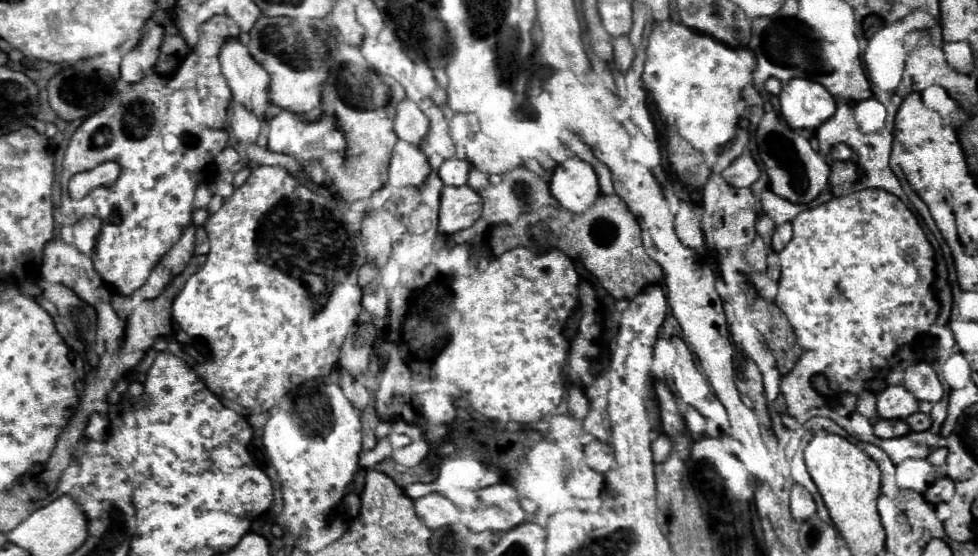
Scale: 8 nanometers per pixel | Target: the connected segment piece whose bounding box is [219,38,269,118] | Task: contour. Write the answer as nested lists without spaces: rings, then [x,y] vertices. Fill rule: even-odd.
[[[237,38],[225,40],[219,50],[219,62],[233,96],[241,96],[243,106],[261,118],[269,104],[269,74],[265,74],[265,70],[253,62],[247,48]]]

